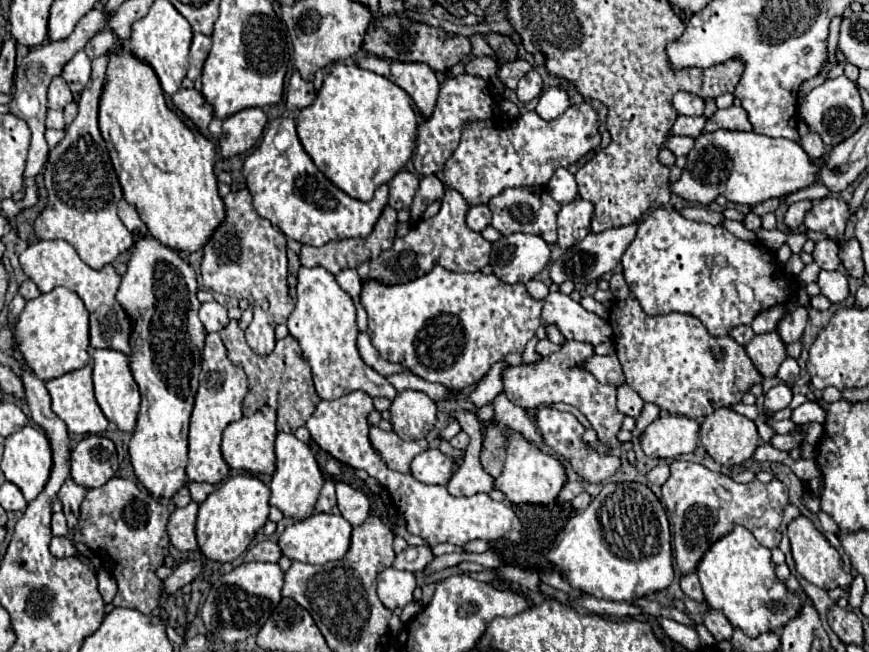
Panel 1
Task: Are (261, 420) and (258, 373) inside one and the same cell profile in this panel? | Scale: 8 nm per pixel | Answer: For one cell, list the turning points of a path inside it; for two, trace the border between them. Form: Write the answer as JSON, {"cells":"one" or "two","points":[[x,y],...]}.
{"cells":"two","points":[[243,416],[251,417],[261,408],[273,407],[277,413],[277,433]]}

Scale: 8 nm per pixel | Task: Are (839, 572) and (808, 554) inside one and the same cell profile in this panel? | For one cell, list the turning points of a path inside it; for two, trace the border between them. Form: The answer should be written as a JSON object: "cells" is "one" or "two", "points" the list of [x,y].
{"cells":"one","points":[[821,549]]}

